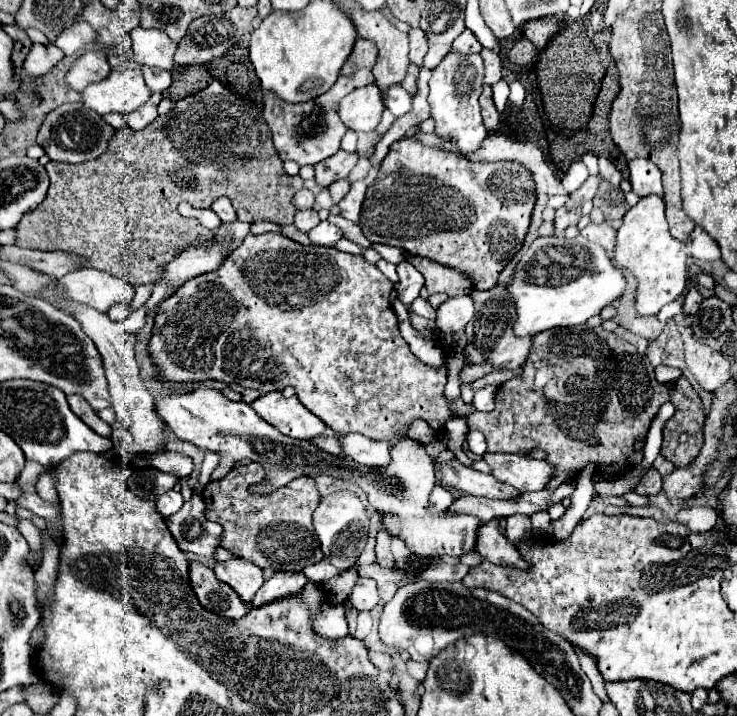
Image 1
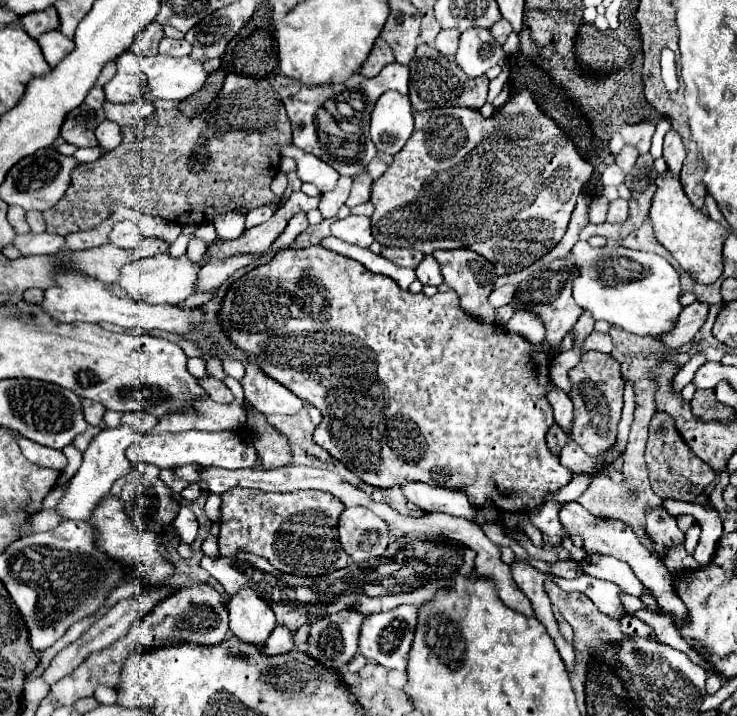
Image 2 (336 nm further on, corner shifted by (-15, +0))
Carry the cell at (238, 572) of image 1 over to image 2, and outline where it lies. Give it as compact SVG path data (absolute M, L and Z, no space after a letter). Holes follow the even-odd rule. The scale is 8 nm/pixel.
M242 589L228 603L230 633L242 643L262 647L276 627L276 617L268 605L252 591Z

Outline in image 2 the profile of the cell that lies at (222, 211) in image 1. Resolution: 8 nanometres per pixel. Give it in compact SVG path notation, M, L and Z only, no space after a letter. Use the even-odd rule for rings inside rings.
M272 203L272 205L262 205L262 207L256 207L256 209L250 209L248 215L246 215L246 227L256 227L256 225L268 221L268 219L276 213L276 209L278 209L280 205L282 205L282 203L278 203L278 205Z

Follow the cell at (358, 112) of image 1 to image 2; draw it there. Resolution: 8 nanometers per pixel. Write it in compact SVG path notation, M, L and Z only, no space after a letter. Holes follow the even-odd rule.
M388 91L384 93L374 111L370 121L370 135L378 149L378 153L394 155L404 147L410 139L414 129L414 117L408 95Z

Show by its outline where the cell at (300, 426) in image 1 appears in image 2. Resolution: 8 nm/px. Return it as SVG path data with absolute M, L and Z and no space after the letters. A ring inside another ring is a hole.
M248 357L246 375L242 377L242 389L244 389L244 399L262 411L264 415L272 413L282 413L282 415L294 415L302 409L304 401L298 399L290 389L268 377L258 365L254 357Z

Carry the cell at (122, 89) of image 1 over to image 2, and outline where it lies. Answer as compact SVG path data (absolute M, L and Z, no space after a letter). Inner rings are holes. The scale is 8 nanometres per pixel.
M144 57L142 71L148 77L148 95L156 109L177 108L179 101L198 93L208 79L204 65L192 57Z

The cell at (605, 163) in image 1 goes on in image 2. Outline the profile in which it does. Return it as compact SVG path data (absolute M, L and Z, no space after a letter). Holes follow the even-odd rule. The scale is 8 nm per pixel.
M642 121L640 125L622 125L620 133L628 145L638 149L638 153L650 151L650 139L654 135L654 125L650 121Z

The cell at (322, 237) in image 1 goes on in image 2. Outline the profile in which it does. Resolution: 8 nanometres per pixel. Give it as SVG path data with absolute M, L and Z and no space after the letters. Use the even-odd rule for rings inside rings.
M350 215L348 219L338 219L332 225L332 235L358 247L370 247L374 241L370 233L370 217Z

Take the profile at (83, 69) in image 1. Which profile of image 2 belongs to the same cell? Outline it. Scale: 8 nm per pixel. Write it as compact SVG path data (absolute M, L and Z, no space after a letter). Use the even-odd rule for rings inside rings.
M130 49L124 51L118 59L118 73L104 85L106 101L110 103L132 103L142 99L142 89L140 89L140 73L138 73L138 61Z

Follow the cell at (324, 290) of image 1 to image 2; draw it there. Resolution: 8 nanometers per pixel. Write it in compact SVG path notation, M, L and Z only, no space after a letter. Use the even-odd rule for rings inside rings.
M312 245L306 249L284 249L278 251L270 263L260 265L240 277L226 293L222 303L220 321L226 335L246 353L256 355L258 365L266 375L288 387L296 393L302 401L314 405L322 413L322 423L314 431L314 441L322 445L332 457L342 461L352 473L370 473L374 481L366 481L368 485L390 489L390 487L404 487L412 481L424 481L436 487L460 489L468 493L468 501L472 507L480 509L486 501L492 501L500 511L522 511L522 509L536 509L536 505L544 505L548 493L556 493L572 479L572 471L560 465L558 455L552 455L546 445L546 431L554 425L552 405L546 401L546 393L554 387L550 379L550 345L544 343L530 343L522 335L510 333L500 325L480 325L474 317L468 317L464 309L460 309L458 295L454 291L436 293L434 297L426 297L424 293L404 291L396 285L394 279L386 275L374 275L364 265L334 251L328 251L320 245Z

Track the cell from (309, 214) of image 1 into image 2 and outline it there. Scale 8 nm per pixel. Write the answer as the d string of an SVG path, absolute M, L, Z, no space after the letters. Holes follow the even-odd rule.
M340 177L340 181L336 183L336 187L328 193L322 193L320 197L320 213L326 217L326 219L332 219L336 217L338 209L346 203L348 199L348 193L350 193L350 185L352 185L352 179L350 177Z

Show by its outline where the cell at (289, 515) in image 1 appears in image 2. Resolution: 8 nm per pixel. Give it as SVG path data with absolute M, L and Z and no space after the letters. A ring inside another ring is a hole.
M230 489L222 495L222 525L220 525L220 553L224 557L234 557L236 551L246 551L252 555L260 555L270 561L274 569L282 573L296 573L306 577L318 577L324 573L332 573L336 569L344 569L350 565L348 553L344 553L338 537L336 525L338 517L344 511L340 499L332 493L324 491L292 491L292 493L262 493L256 489Z

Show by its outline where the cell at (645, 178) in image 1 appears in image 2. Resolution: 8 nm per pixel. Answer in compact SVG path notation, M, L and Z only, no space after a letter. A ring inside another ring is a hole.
M674 129L668 131L666 137L664 137L664 159L668 163L668 169L678 175L680 169L682 169L684 157L686 157L686 151L684 151L682 137Z

